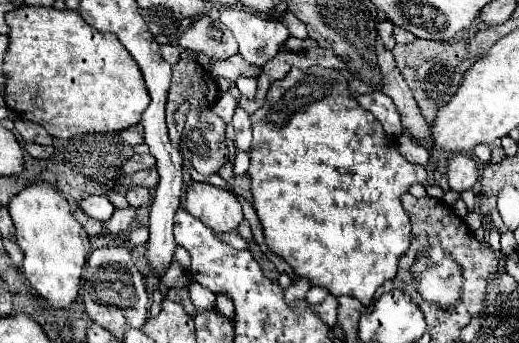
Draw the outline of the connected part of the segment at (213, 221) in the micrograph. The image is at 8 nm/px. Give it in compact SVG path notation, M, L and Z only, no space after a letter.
M192 183L186 189L186 209L216 233L232 231L244 219L236 197L208 183Z

